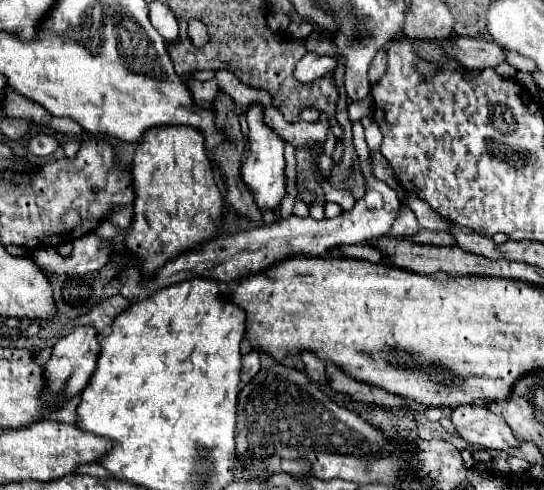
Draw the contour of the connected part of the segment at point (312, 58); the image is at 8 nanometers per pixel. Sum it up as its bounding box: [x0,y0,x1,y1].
[294,52,336,82]

